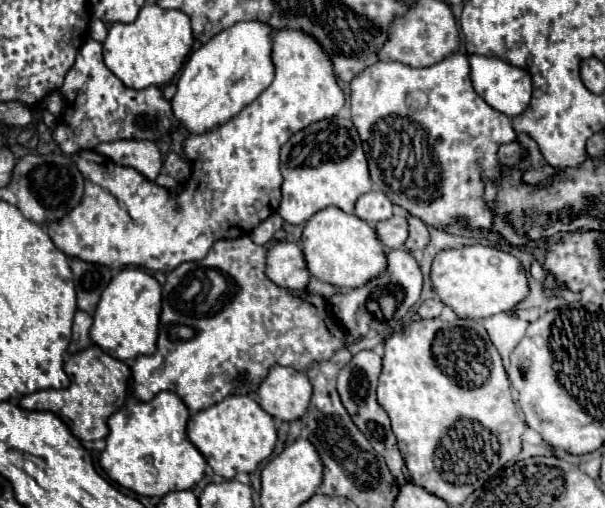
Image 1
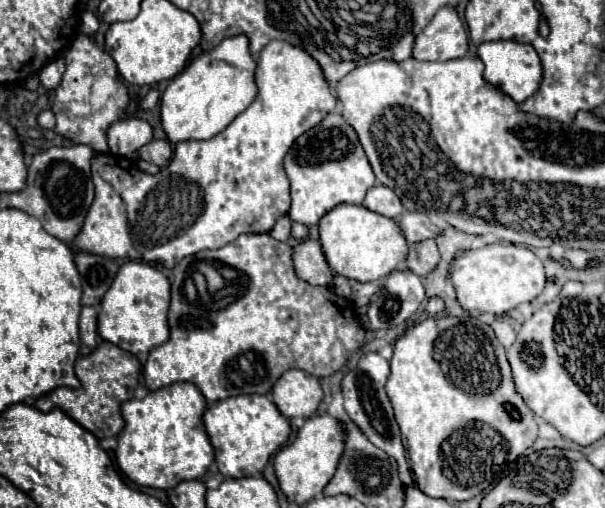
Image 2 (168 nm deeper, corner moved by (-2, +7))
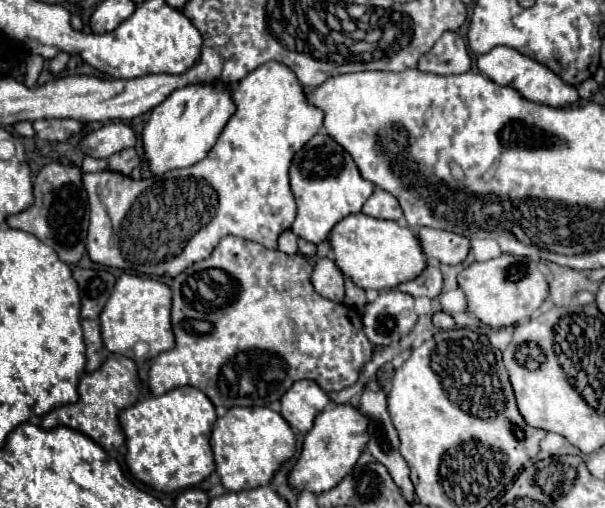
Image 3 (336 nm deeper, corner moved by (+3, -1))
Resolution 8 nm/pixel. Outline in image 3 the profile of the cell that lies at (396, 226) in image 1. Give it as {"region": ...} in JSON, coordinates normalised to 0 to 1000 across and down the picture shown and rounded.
{"region":[[[693,447],[689,467],[696,474],[696,486],[709,510],[726,510],[736,522],[759,522],[775,502],[775,470],[755,459],[712,451],[712,447]]]}

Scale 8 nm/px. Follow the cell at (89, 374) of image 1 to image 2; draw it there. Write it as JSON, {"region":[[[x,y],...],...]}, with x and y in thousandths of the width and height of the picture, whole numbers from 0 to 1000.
{"region":[[[165,671],[165,679],[142,703],[132,703],[126,711],[126,742],[132,746],[132,766],[119,762],[93,762],[89,770],[69,778],[60,785],[56,801],[66,809],[83,805],[102,805],[112,821],[119,821],[126,833],[132,833],[142,848],[149,848],[155,860],[192,860],[198,844],[205,841],[198,797],[221,781],[221,766],[228,758],[231,742],[231,715],[218,695],[202,691],[195,679]]]}

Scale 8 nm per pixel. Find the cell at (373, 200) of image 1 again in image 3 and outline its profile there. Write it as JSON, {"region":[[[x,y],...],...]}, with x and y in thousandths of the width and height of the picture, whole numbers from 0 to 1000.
{"region":[[[620,372],[617,376],[610,396],[603,396],[603,404],[600,404],[600,419],[610,423],[610,427],[650,431],[650,435],[666,427],[660,396],[646,380],[636,380],[633,372]]]}

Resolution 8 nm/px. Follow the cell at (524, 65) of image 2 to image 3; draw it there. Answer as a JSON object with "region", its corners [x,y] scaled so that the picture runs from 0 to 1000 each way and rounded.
{"region":[[[818,93],[818,96],[812,96],[808,104],[802,104],[802,108],[795,108],[788,116],[788,132],[792,132],[792,140],[798,148],[805,148],[821,167],[841,167],[841,171],[855,175],[874,199],[901,203],[907,211],[931,211],[931,207],[944,207],[944,203],[957,199],[954,175],[947,167],[927,159],[927,152],[921,152],[907,132],[881,120],[878,112],[861,108],[858,100],[851,100],[845,93]]]}

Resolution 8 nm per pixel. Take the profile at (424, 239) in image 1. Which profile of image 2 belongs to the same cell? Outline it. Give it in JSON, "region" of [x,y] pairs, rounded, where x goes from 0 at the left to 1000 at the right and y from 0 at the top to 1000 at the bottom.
{"region":[[[717,470],[694,474],[694,478],[678,482],[678,494],[674,494],[668,526],[684,533],[688,541],[701,545],[724,522],[724,510],[727,510],[727,498],[724,498],[721,474]]]}

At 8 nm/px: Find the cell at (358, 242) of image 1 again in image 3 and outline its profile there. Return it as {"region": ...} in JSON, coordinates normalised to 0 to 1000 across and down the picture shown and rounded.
{"region":[[[603,419],[577,423],[567,435],[560,435],[547,455],[544,474],[554,498],[557,526],[574,545],[580,545],[583,557],[597,569],[650,569],[660,557],[693,545],[693,537],[706,522],[702,498],[683,451],[660,447],[656,435],[620,431]]]}

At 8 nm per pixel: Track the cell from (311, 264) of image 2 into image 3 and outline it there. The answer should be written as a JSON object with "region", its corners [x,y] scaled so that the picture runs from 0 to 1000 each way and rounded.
{"region":[[[527,510],[514,541],[514,557],[527,581],[537,589],[567,596],[570,589],[570,545],[550,510]]]}

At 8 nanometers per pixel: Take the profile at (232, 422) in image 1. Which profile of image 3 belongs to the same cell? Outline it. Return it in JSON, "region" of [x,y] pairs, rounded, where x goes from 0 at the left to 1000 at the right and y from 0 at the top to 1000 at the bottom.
{"region":[[[382,801],[355,833],[349,880],[369,959],[402,967],[445,955],[464,915],[488,896],[491,864],[481,837],[445,801]]]}

